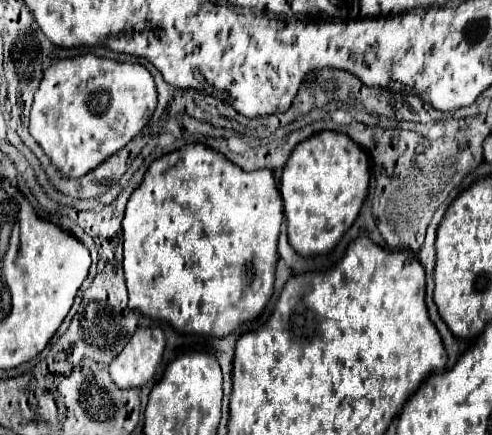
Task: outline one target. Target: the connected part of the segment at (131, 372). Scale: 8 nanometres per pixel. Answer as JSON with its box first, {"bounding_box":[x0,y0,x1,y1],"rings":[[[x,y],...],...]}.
{"bounding_box":[109,327,165,389],"rings":[[[139,327],[123,351],[113,359],[109,373],[121,389],[143,387],[157,371],[165,351],[165,335],[159,327]]]}

